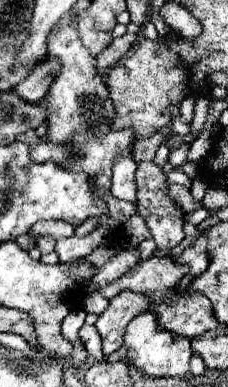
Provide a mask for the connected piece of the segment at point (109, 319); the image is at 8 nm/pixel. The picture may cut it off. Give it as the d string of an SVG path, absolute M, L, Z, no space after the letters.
M121 292L111 298L109 308L99 316L97 330L103 338L103 354L109 356L123 344L125 326L143 310L149 308L149 296L139 292Z

